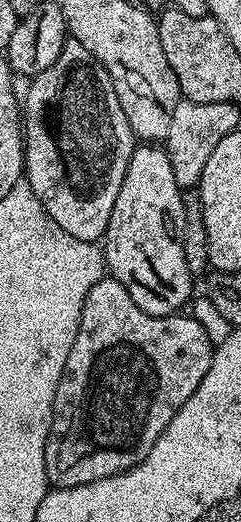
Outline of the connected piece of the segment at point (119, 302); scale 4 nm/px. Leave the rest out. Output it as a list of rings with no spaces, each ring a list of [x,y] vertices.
[[[106,278],[95,282],[95,286],[91,286],[91,290],[85,296],[75,342],[71,346],[71,354],[67,354],[67,366],[63,370],[63,378],[59,378],[59,386],[55,390],[53,421],[49,427],[49,437],[45,447],[45,469],[50,485],[53,488],[83,486],[87,482],[99,482],[103,478],[123,474],[134,468],[136,464],[142,464],[147,458],[147,454],[151,454],[151,446],[155,446],[155,442],[159,442],[159,434],[163,434],[163,430],[167,430],[171,418],[175,418],[175,414],[181,409],[183,402],[187,402],[187,398],[191,398],[191,394],[195,394],[195,386],[199,386],[199,382],[203,382],[203,374],[207,374],[207,370],[211,366],[214,347],[215,345],[207,338],[207,331],[203,330],[199,322],[193,320],[191,315],[152,316],[147,314],[147,310],[139,310],[139,306],[135,306],[135,298],[131,298],[131,294],[127,294],[127,290],[119,281]]]

